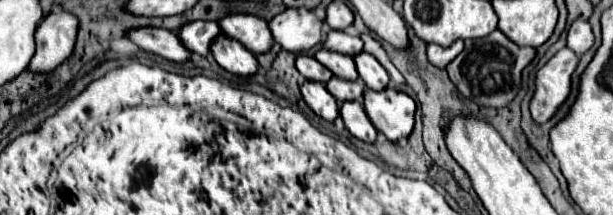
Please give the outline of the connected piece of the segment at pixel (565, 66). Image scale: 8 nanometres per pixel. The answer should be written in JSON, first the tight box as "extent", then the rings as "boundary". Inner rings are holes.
{"extent":[530,47,578,123],"boundary":[[[568,47],[560,49],[536,73],[536,91],[530,99],[530,113],[536,123],[546,123],[570,93],[570,77],[578,65],[578,55]]]}

